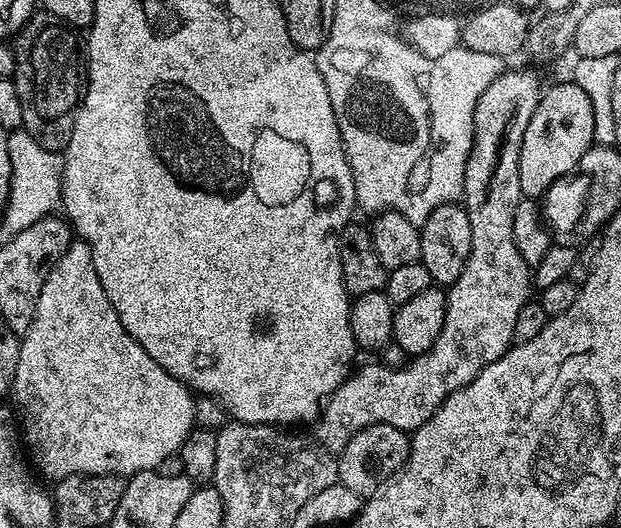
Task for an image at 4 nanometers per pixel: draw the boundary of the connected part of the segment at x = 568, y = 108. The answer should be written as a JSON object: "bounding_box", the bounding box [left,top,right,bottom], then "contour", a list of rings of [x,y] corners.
{"bounding_box":[518,82,594,198],"contour":[[[567,82],[545,87],[522,142],[518,162],[521,193],[528,198],[540,198],[556,180],[571,177],[582,162],[582,154],[593,147],[594,126],[594,106],[580,85]]]}

